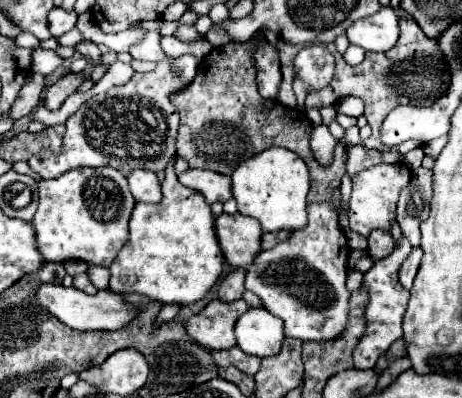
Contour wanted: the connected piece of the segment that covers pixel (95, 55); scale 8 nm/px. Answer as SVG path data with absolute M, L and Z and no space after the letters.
M82 41L75 48L81 48L81 52L91 52L92 59L91 59L91 67L95 67L97 63L99 63L99 55L101 55L101 51L96 44L88 41Z

